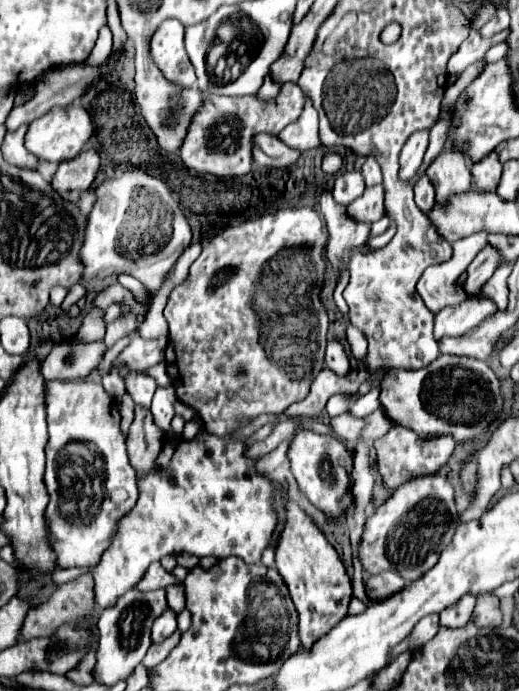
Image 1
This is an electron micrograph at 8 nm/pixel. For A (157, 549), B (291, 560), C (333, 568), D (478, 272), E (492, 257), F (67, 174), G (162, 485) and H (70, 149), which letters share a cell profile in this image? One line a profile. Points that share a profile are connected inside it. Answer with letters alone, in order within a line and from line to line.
A G
B C
D E
F
H

